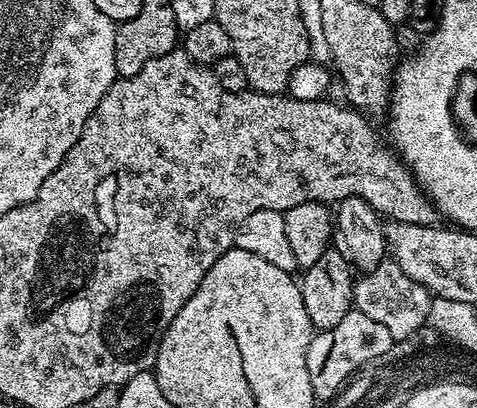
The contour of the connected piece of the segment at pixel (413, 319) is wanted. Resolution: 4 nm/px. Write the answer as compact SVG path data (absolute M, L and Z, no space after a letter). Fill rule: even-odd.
M385 258L378 267L367 269L361 276L364 277L355 281L352 290L355 311L366 314L366 318L374 318L374 322L382 322L382 326L390 330L393 341L406 338L427 325L433 295L414 282L395 260Z

